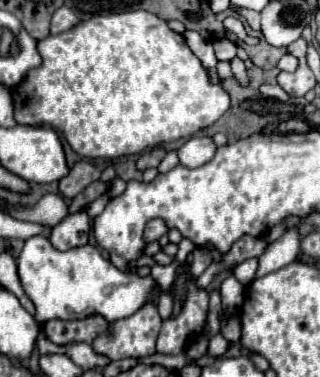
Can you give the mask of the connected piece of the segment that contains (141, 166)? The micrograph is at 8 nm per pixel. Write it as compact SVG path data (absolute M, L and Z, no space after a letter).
M152 148L152 150L144 152L144 154L138 158L136 168L138 168L140 172L144 172L146 168L156 168L156 166L162 162L164 156L166 156L166 150L164 150L164 148Z

